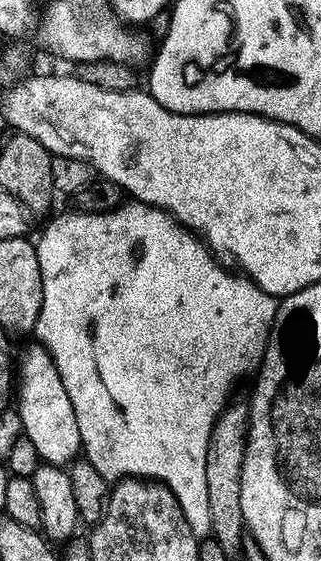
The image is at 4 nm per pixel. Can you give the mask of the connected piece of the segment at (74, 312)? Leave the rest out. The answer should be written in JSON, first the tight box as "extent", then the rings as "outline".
{"extent":[34,199,277,535],"outline":[[[135,199],[108,213],[70,211],[65,217],[58,217],[45,227],[44,234],[41,235],[40,241],[35,242],[35,247],[42,271],[44,302],[34,333],[35,336],[41,337],[37,338],[52,354],[58,367],[58,375],[66,387],[66,395],[70,395],[70,403],[74,403],[83,456],[109,483],[127,478],[129,475],[136,479],[155,479],[163,483],[182,507],[192,532],[197,535],[207,534],[212,527],[210,499],[206,499],[206,463],[212,432],[230,404],[228,396],[231,395],[236,380],[246,376],[248,372],[251,374],[259,366],[264,351],[270,344],[276,324],[277,298],[262,295],[260,289],[247,276],[235,277],[234,274],[227,273],[212,258],[213,250],[193,230],[181,225],[167,209],[157,209],[155,204]]]}

